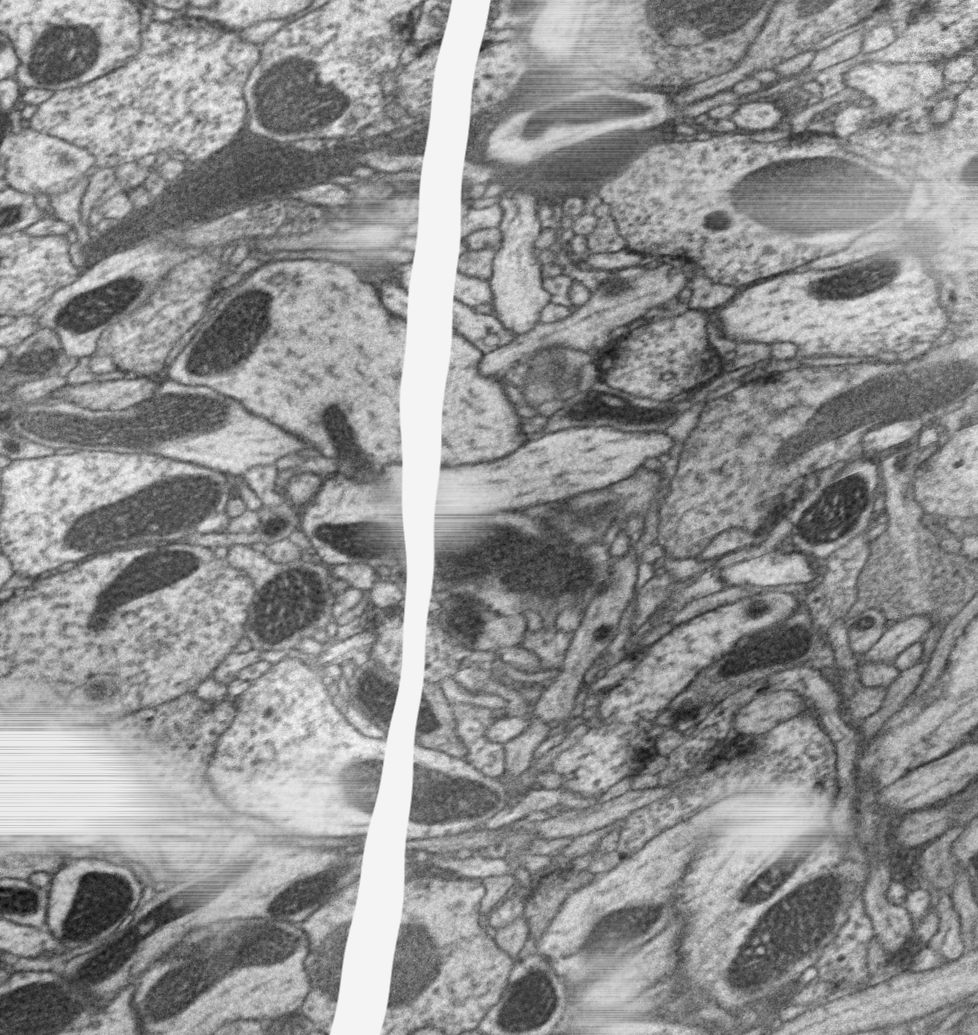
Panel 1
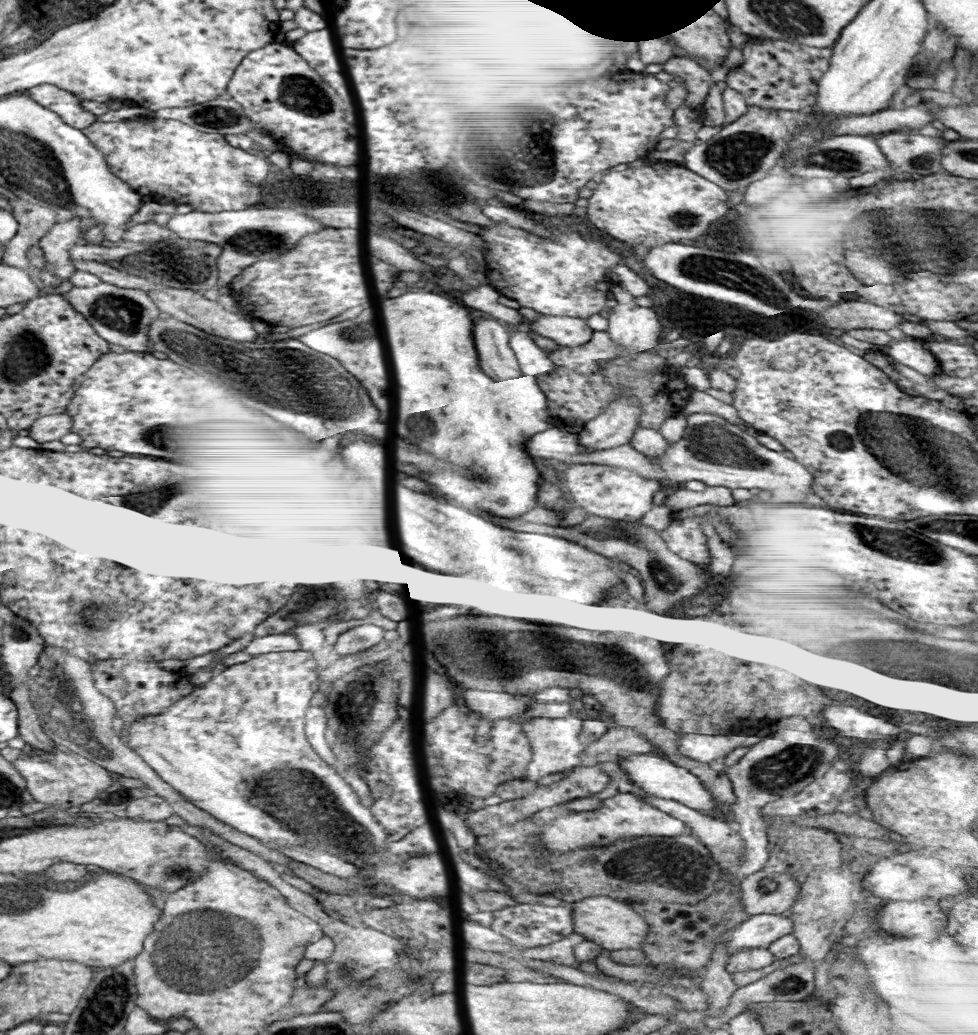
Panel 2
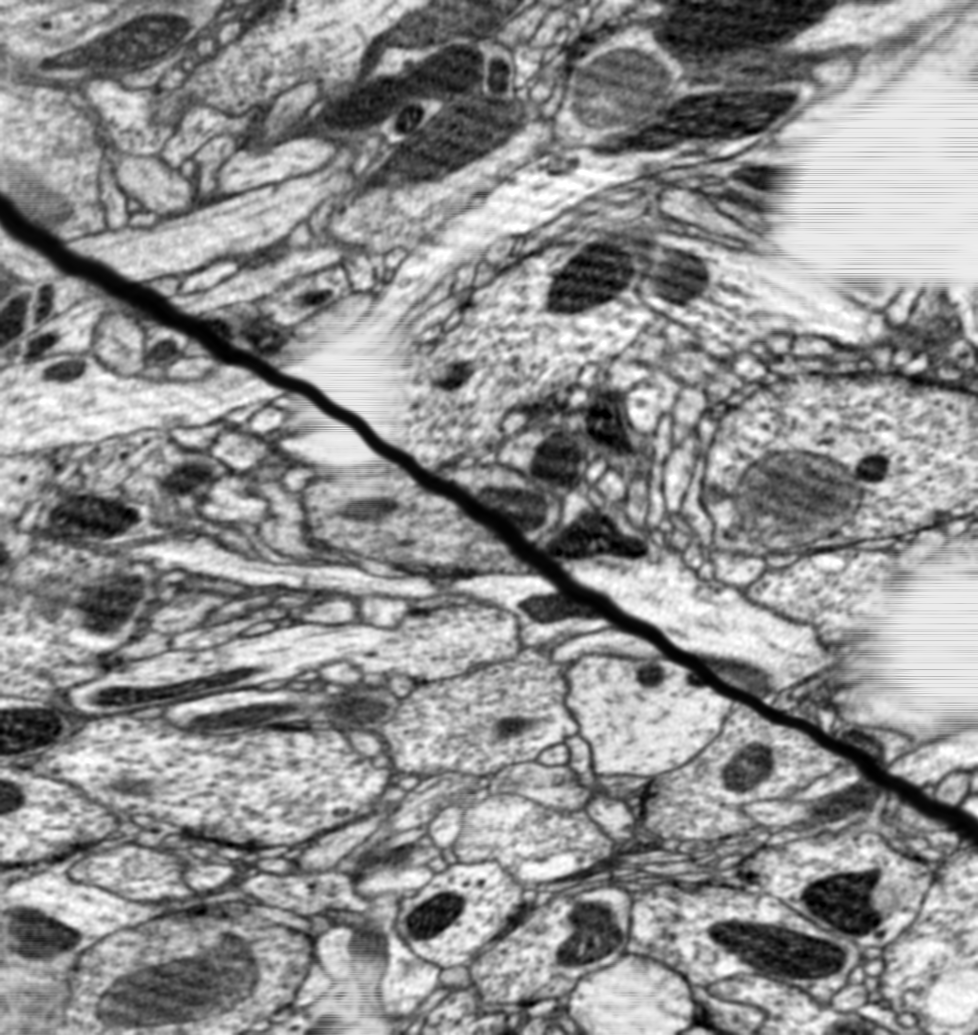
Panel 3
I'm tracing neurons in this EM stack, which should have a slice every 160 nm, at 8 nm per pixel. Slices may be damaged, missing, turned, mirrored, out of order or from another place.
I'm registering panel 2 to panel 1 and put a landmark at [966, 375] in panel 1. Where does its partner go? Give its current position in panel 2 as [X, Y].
[974, 684]

